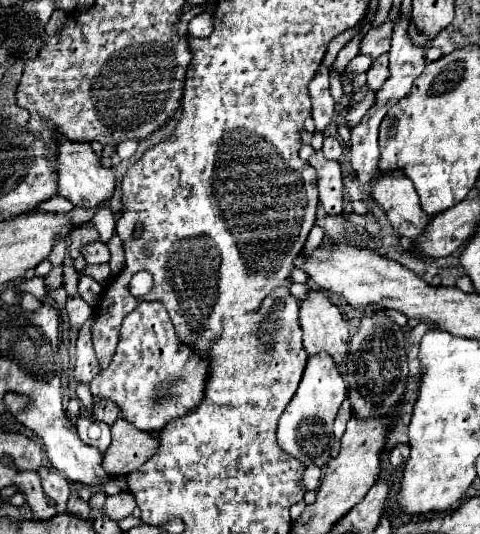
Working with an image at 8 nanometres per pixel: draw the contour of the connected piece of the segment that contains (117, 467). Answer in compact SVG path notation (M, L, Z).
M118 418L112 430L112 444L104 454L104 470L112 476L126 476L140 468L148 456L154 456L156 448L160 448L160 440L156 440L148 432L136 430L130 422Z

